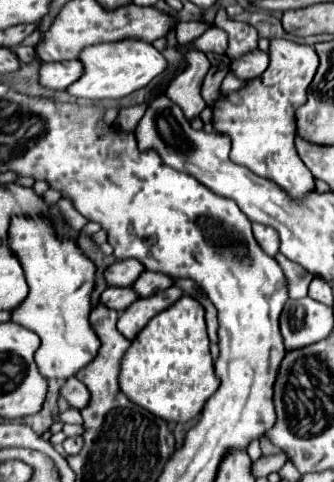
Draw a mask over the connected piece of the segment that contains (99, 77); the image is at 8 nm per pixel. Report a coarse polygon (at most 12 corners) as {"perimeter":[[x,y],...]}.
{"perimeter":[[136,38],[88,46],[66,92],[124,98],[168,68]]}

